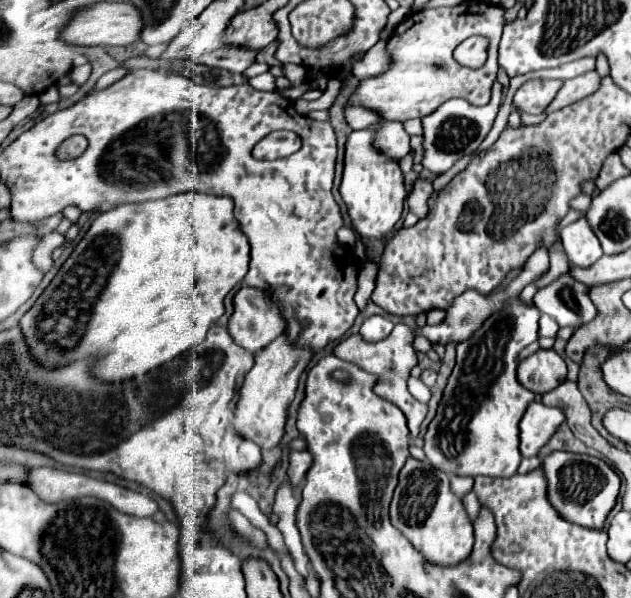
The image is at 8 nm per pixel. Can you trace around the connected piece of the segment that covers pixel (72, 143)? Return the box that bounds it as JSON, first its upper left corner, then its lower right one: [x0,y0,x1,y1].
[59,136,87,160]

